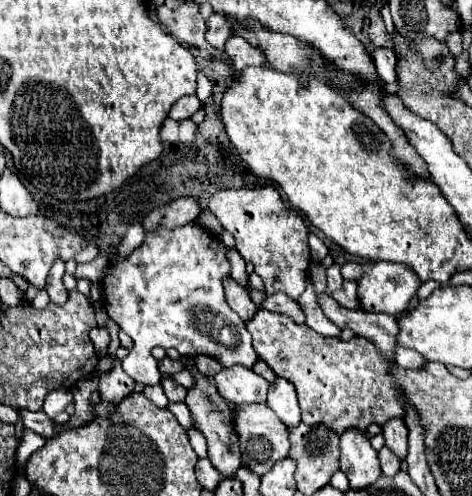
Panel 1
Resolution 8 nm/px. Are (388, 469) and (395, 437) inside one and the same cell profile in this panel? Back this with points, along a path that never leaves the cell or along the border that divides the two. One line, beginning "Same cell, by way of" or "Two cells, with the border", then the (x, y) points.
Two cells, with the border (385, 445), (401, 461)

